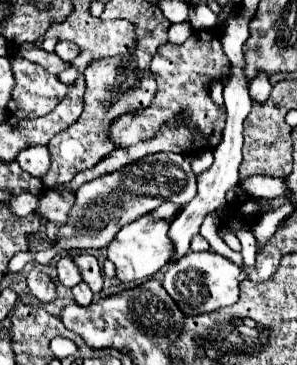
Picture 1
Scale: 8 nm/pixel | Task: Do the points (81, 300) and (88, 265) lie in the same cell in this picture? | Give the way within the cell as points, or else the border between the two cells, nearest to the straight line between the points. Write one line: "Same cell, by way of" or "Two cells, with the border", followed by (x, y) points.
Two cells, with the border (83, 281), (86, 281), (88, 283), (90, 290), (92, 290), (92, 292), (95, 295)

